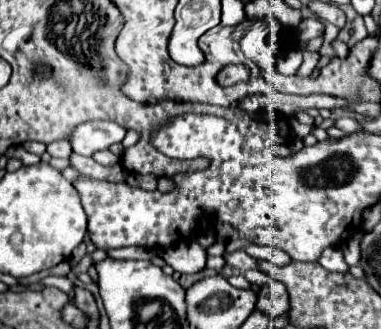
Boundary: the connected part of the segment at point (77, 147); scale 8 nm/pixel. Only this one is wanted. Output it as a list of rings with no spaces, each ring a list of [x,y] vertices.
[[[86,121],[74,127],[70,133],[72,153],[92,155],[100,149],[108,149],[112,143],[122,141],[126,129],[116,125],[114,121]]]

